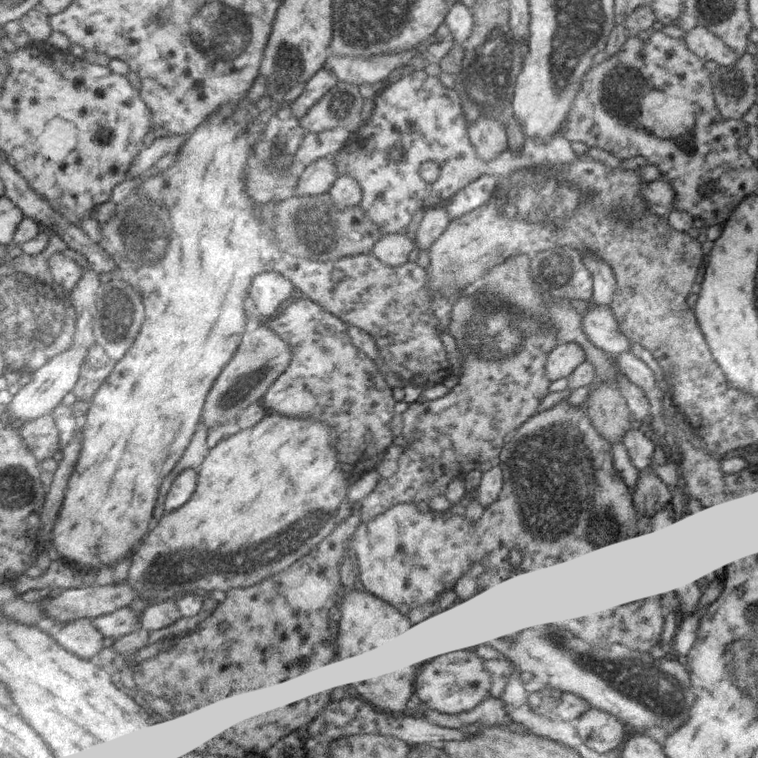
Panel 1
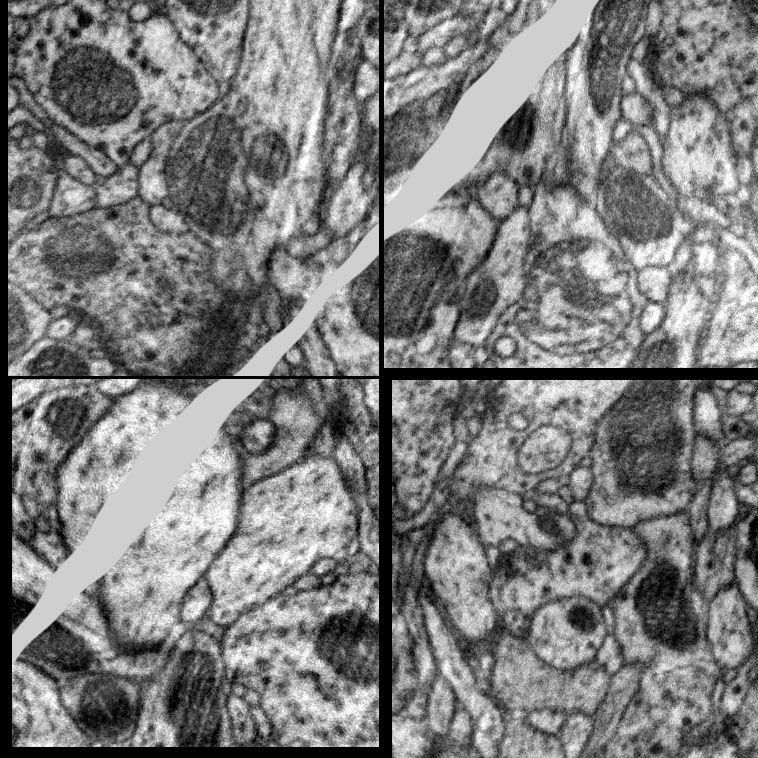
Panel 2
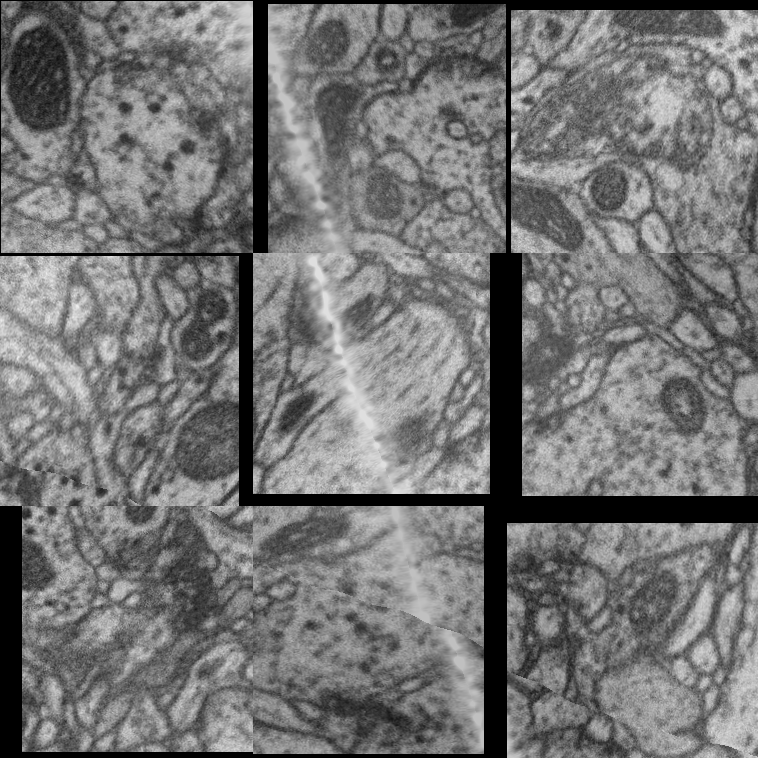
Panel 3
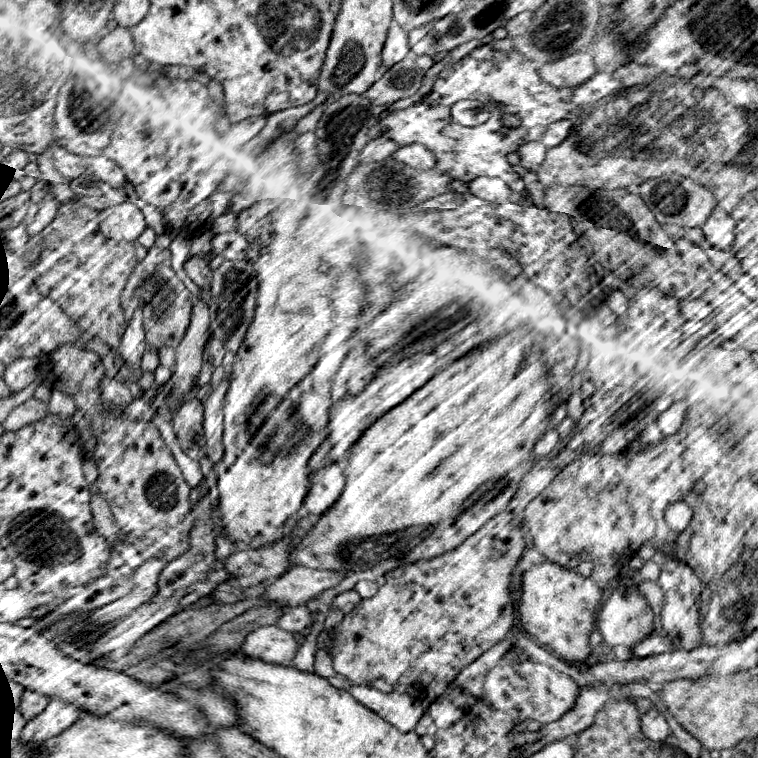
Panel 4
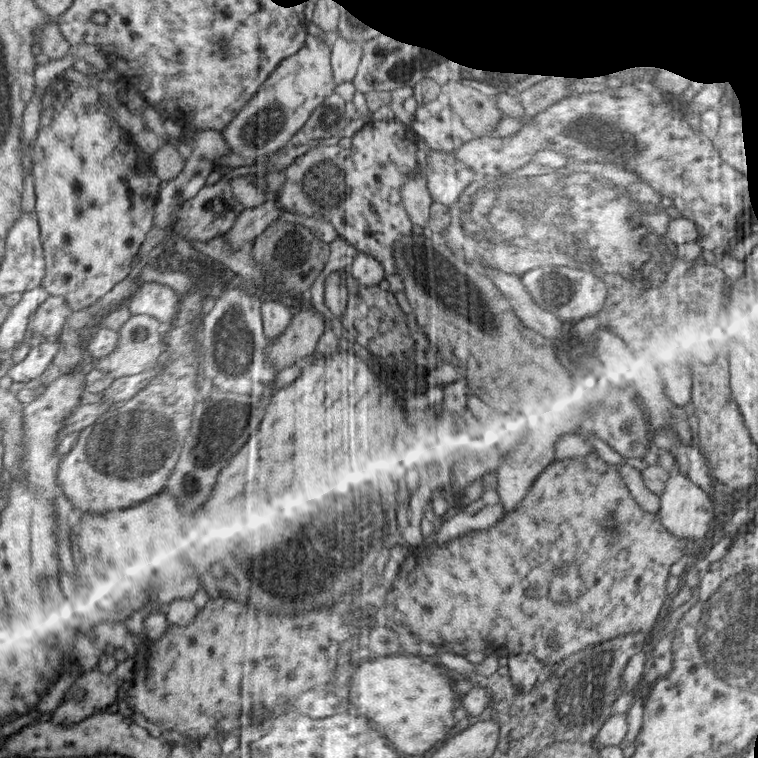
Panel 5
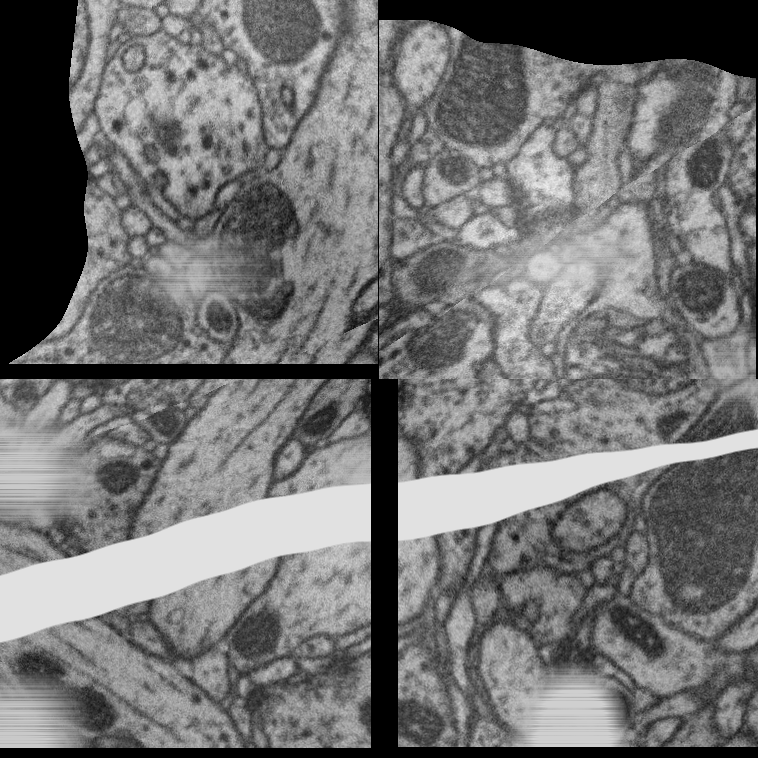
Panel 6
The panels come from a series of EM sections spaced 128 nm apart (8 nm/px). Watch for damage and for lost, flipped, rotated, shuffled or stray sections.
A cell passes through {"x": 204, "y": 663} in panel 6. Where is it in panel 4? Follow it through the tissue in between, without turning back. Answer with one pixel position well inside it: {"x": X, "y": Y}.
{"x": 275, "y": 645}

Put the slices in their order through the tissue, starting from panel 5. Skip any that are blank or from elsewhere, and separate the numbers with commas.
5, 3, 4, 1, 6, 2

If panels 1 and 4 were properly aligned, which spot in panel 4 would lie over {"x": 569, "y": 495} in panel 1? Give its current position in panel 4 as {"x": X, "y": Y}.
{"x": 750, "y": 424}

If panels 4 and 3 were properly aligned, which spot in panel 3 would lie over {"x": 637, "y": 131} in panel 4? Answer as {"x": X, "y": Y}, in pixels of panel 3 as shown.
{"x": 575, "y": 131}

